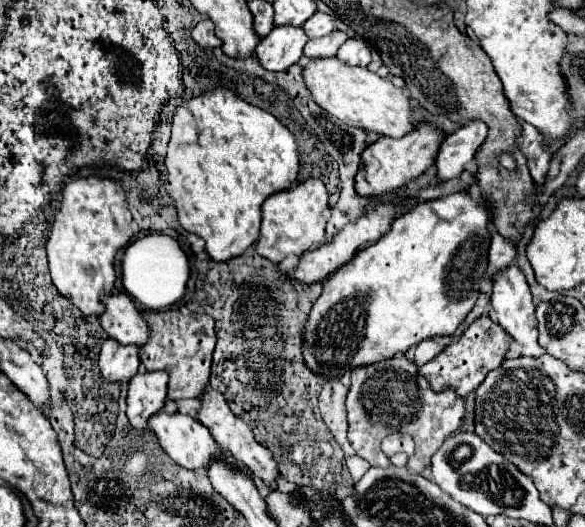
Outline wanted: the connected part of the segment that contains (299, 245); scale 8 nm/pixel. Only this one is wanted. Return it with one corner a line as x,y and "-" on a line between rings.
309,178
303,184
277,192
269,196
263,204
263,218
261,218
261,236
257,240
259,256
279,264
291,254
303,254
307,250
315,250
321,242
325,242
325,224
329,220
329,206
327,206
327,190
319,178

